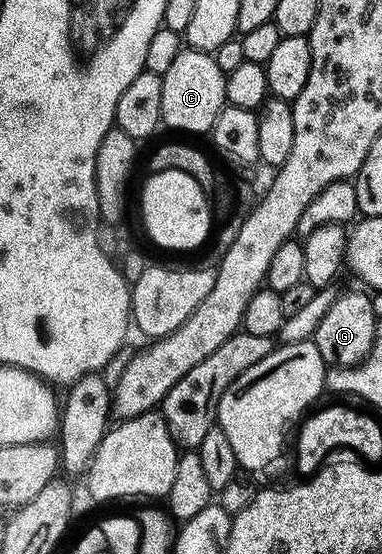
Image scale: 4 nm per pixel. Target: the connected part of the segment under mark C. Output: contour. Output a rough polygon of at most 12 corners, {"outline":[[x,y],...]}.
{"outline":[[184,48],[163,74],[168,127],[211,131],[226,77],[211,53]]}

